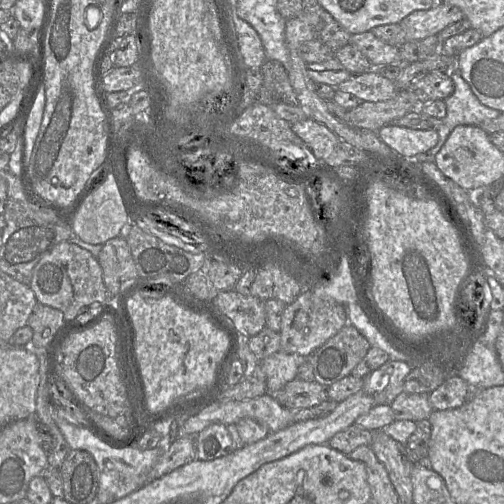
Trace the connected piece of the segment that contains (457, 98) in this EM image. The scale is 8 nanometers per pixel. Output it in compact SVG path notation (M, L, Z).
M459 71L451 72L454 82L454 92L444 99L447 113L442 119L438 132L438 143L427 152L411 157L399 157L407 162L421 164L435 161L435 156L442 148L451 131L458 125L476 125L484 120L497 118L501 112L483 105L472 92L468 83Z

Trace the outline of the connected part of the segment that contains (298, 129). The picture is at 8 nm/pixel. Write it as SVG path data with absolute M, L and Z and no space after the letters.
M311 118L291 124L291 129L320 161L325 160L339 143L333 132Z

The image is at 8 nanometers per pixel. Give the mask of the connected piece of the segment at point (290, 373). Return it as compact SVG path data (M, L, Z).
M282 351L261 360L260 367L266 375L267 393L275 394L294 380L298 367L306 360L302 355Z

